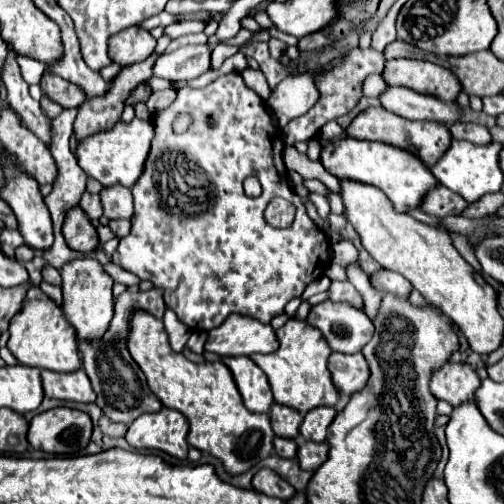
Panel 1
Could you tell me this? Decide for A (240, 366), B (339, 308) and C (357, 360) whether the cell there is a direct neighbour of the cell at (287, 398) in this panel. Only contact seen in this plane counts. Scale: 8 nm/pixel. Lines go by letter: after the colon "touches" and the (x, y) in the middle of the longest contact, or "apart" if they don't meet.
A: touches (265, 376)
B: touches (321, 334)
C: touches (331, 377)

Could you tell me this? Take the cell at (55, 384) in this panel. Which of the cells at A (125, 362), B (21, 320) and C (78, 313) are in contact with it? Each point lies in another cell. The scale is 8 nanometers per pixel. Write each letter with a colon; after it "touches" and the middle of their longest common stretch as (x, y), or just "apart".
A: touches (90, 383)
B: touches (61, 372)
C: apart

